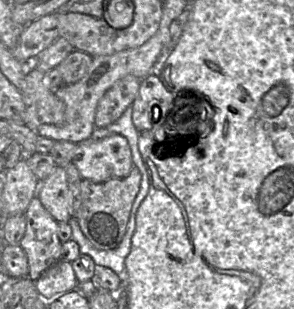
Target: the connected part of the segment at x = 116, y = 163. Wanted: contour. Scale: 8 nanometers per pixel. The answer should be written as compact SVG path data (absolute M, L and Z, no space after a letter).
M113 134L78 145L74 164L83 179L102 183L114 178L125 178L133 169L131 149L122 135Z

